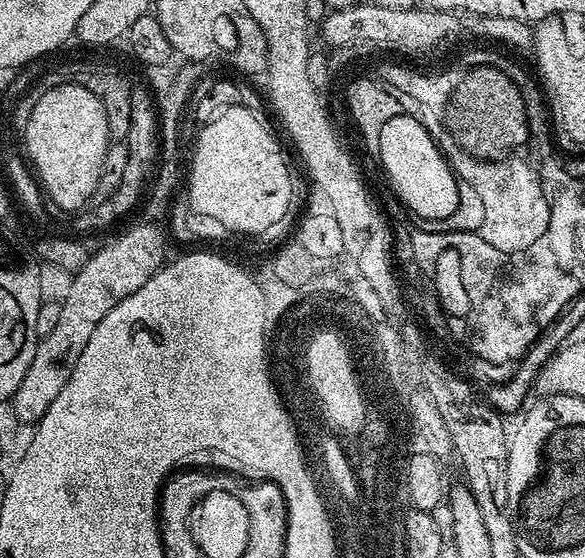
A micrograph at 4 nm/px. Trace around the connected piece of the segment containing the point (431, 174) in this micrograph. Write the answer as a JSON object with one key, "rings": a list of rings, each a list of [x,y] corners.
{"rings":[[[402,112],[395,116],[395,120],[387,120],[379,136],[379,148],[381,166],[410,215],[418,214],[427,220],[442,221],[455,212],[460,198],[458,179],[449,171],[444,156],[437,151],[439,146],[434,135],[425,131],[424,124],[418,118]]]}

